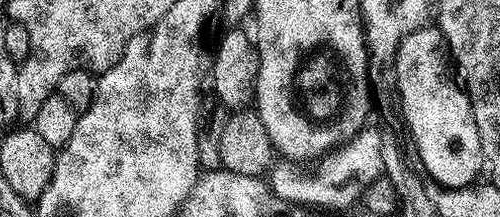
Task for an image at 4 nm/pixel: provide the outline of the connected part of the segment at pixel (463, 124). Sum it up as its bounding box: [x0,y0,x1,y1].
[395,26,484,188]

